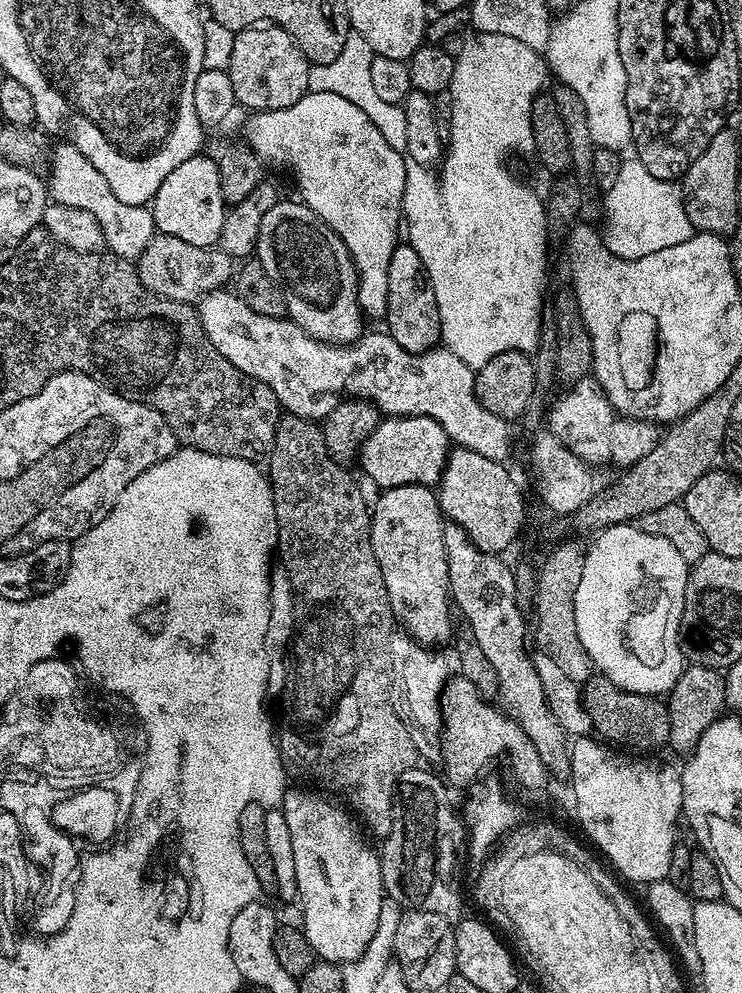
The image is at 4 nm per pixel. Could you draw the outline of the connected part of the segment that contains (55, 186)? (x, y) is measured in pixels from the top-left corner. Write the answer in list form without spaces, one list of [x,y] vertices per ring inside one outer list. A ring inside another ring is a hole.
[[[70,142],[63,143],[57,143],[52,149],[50,179],[46,184],[51,199],[62,206],[76,206],[78,210],[86,210],[91,217],[98,218],[107,251],[123,260],[136,261],[156,232],[151,207],[120,201],[114,190],[110,190],[110,182],[106,182],[102,174],[98,174],[97,168],[86,159],[82,150],[78,150]]]

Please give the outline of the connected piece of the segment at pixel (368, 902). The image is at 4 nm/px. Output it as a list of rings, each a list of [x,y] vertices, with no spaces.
[[[289,787],[282,805],[286,827],[290,830],[290,843],[294,845],[296,894],[300,912],[304,915],[302,930],[319,959],[343,966],[362,955],[366,946],[370,946],[370,938],[374,938],[374,929],[378,927],[378,914],[382,914],[382,902],[386,898],[380,858],[377,849],[368,845],[369,837],[347,807],[341,806],[323,791],[308,788]]]

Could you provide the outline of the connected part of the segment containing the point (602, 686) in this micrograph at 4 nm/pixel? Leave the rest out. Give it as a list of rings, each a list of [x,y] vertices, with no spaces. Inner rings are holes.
[[[599,674],[593,675],[591,680],[583,681],[582,691],[584,705],[590,714],[592,727],[597,737],[628,750],[660,748],[668,744],[670,714],[667,703],[661,697],[627,692],[614,686],[614,682],[610,682]],[[620,744],[625,744],[625,746]]]

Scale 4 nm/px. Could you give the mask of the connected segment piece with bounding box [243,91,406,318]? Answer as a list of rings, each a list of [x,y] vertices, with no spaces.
[[[307,91],[302,98],[298,98],[298,102],[294,102],[294,106],[283,108],[282,110],[270,110],[269,112],[252,112],[249,115],[248,125],[244,128],[243,139],[248,147],[254,151],[264,161],[265,165],[272,166],[277,164],[280,168],[289,168],[292,176],[296,179],[296,188],[300,191],[299,199],[307,204],[310,210],[314,210],[314,214],[318,218],[322,218],[329,226],[330,230],[334,230],[334,234],[338,234],[342,238],[342,242],[346,246],[346,250],[352,256],[352,261],[356,267],[356,273],[360,275],[358,282],[358,302],[360,310],[365,317],[376,318],[383,317],[386,310],[386,274],[390,270],[390,254],[394,254],[398,241],[402,236],[402,217],[403,210],[403,191],[406,187],[406,156],[404,152],[394,150],[390,143],[386,142],[386,138],[382,138],[381,131],[366,114],[347,98],[342,98],[339,94],[332,93],[316,93]]]

